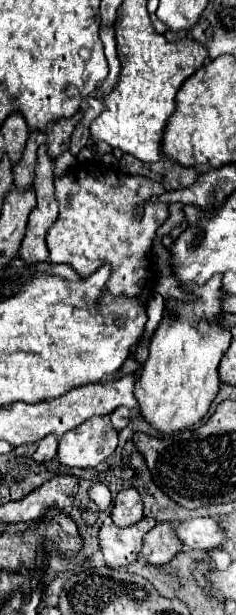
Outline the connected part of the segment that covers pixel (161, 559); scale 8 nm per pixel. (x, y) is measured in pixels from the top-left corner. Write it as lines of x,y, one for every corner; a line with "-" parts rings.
157,523
143,539
143,549
141,555
153,563
153,565
163,565
169,563
175,553
183,549
181,541
177,541
177,533
173,533
171,523

